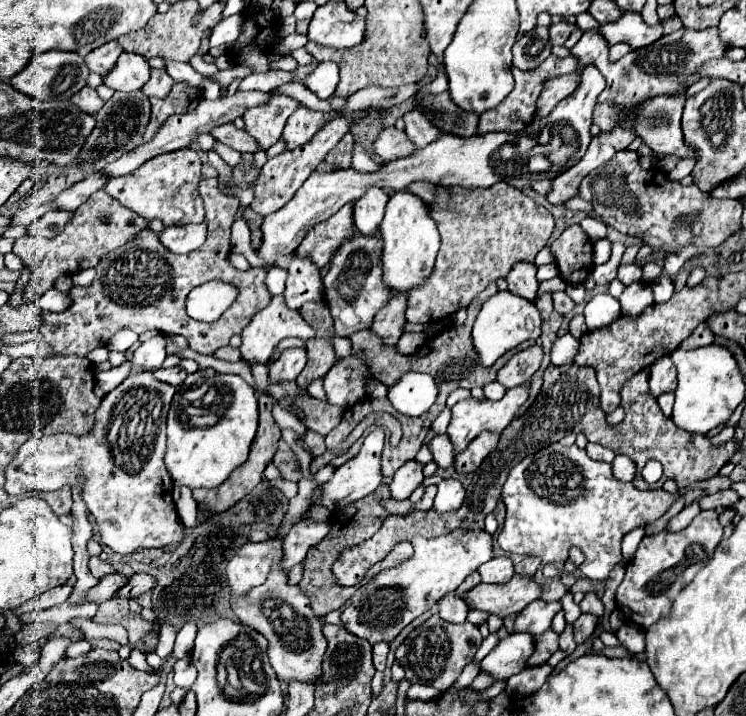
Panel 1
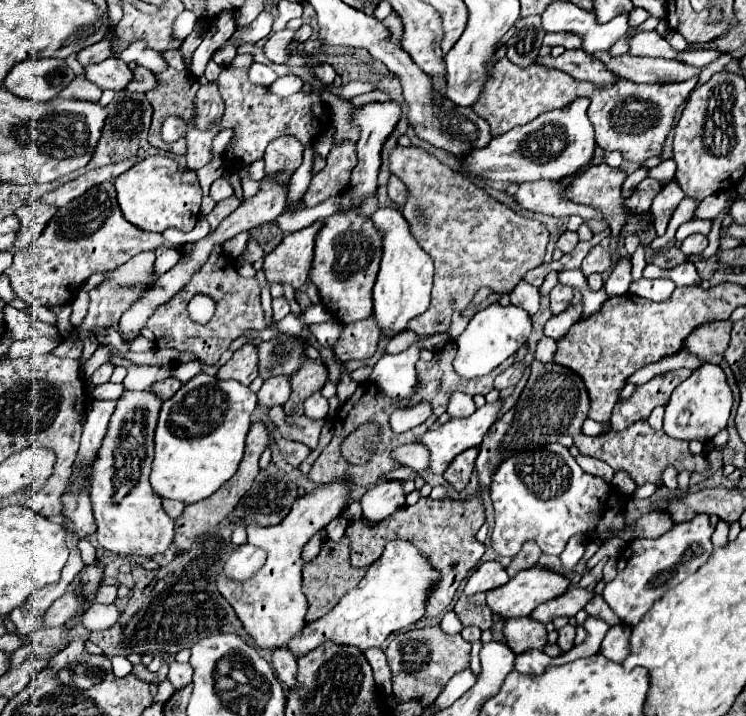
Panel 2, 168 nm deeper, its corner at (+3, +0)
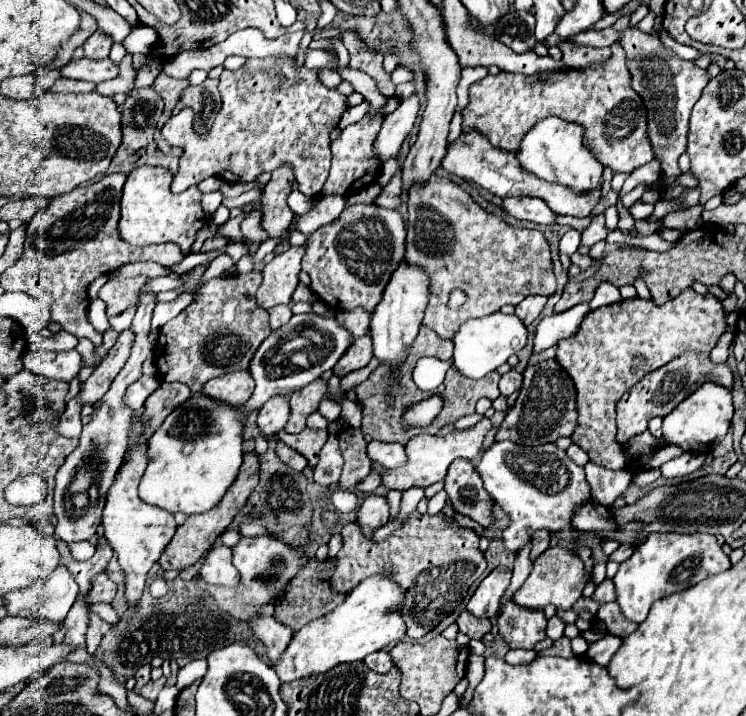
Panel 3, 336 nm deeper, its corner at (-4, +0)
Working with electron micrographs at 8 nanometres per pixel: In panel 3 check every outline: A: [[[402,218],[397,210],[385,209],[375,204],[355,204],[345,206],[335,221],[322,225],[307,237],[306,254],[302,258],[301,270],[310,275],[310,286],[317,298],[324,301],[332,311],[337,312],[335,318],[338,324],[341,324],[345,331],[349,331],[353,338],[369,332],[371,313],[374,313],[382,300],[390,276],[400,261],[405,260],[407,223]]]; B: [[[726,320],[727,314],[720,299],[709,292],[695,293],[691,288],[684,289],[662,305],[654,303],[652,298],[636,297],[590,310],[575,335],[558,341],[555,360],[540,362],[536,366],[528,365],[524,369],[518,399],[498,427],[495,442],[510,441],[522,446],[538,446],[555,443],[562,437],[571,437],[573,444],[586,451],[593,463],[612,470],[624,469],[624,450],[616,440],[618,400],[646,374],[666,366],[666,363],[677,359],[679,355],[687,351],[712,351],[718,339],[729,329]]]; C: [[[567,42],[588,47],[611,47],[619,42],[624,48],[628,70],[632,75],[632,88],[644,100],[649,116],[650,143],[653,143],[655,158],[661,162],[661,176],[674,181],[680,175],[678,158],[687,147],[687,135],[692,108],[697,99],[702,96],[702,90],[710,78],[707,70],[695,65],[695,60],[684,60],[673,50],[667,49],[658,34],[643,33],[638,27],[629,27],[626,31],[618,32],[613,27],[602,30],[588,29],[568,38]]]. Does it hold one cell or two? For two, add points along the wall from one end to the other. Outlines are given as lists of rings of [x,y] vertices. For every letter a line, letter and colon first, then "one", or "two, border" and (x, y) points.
A: two, border (337, 312), (342, 309), (360, 308), (370, 314)
B: two, border (554, 360), (563, 368), (575, 387), (577, 424), (571, 436)
C: one

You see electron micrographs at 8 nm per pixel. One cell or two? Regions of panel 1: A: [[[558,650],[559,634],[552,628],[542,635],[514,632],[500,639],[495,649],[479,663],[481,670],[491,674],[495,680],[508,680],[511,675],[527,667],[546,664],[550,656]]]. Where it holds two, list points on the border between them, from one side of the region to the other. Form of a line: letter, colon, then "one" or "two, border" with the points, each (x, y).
A: two, border (535, 635), (534, 650), (527, 659), (527, 666)

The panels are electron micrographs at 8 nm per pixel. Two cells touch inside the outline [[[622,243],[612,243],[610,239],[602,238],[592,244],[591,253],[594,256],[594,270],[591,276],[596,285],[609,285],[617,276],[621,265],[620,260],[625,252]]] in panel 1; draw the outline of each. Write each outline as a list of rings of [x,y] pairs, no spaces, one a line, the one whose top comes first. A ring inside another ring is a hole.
[[[606,238],[596,240],[596,242],[592,244],[591,253],[594,256],[593,261],[595,266],[604,264],[610,259],[612,246],[612,241]]]
[[[613,243],[610,259],[598,266],[594,266],[591,276],[594,278],[596,285],[609,285],[617,276],[618,269],[621,265],[620,260],[625,252],[625,246],[622,243]]]

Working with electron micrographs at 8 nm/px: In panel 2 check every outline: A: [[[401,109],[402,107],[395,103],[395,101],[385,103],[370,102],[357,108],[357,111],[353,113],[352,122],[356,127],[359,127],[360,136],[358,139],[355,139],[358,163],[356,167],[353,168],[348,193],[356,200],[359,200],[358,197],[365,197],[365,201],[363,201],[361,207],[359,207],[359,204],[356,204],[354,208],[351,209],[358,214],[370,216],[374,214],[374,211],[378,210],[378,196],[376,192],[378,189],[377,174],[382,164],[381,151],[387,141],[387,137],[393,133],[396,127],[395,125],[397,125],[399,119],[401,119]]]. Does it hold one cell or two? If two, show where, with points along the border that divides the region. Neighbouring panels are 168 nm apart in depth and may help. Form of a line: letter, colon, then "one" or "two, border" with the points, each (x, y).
A: one

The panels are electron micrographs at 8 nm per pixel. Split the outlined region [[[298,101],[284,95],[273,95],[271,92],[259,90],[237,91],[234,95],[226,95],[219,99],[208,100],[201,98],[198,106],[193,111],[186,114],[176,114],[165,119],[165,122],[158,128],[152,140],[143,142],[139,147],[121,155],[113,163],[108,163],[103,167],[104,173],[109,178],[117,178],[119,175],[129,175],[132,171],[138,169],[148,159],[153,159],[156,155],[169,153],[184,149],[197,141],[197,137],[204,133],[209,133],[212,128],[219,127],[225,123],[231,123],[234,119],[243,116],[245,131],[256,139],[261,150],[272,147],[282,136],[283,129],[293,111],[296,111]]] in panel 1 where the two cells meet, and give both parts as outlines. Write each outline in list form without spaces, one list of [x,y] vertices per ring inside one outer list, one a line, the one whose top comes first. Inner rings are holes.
[[[251,90],[244,92],[237,91],[234,95],[222,96],[215,100],[201,98],[198,106],[193,111],[188,111],[186,114],[172,115],[170,118],[165,119],[165,122],[158,128],[158,132],[154,134],[152,140],[143,142],[139,147],[121,155],[113,163],[108,163],[106,167],[103,167],[103,171],[109,178],[117,178],[119,175],[129,175],[132,171],[146,163],[148,159],[153,159],[153,157],[162,153],[184,149],[190,143],[197,141],[196,139],[199,135],[209,133],[212,128],[219,127],[219,125],[231,123],[234,119],[244,116],[247,108],[262,106],[262,104],[268,103],[272,97],[273,94],[271,92]]]
[[[273,95],[266,104],[247,108],[243,116],[245,131],[256,139],[261,150],[266,150],[280,139],[287,119],[297,107],[298,101],[291,97]]]

